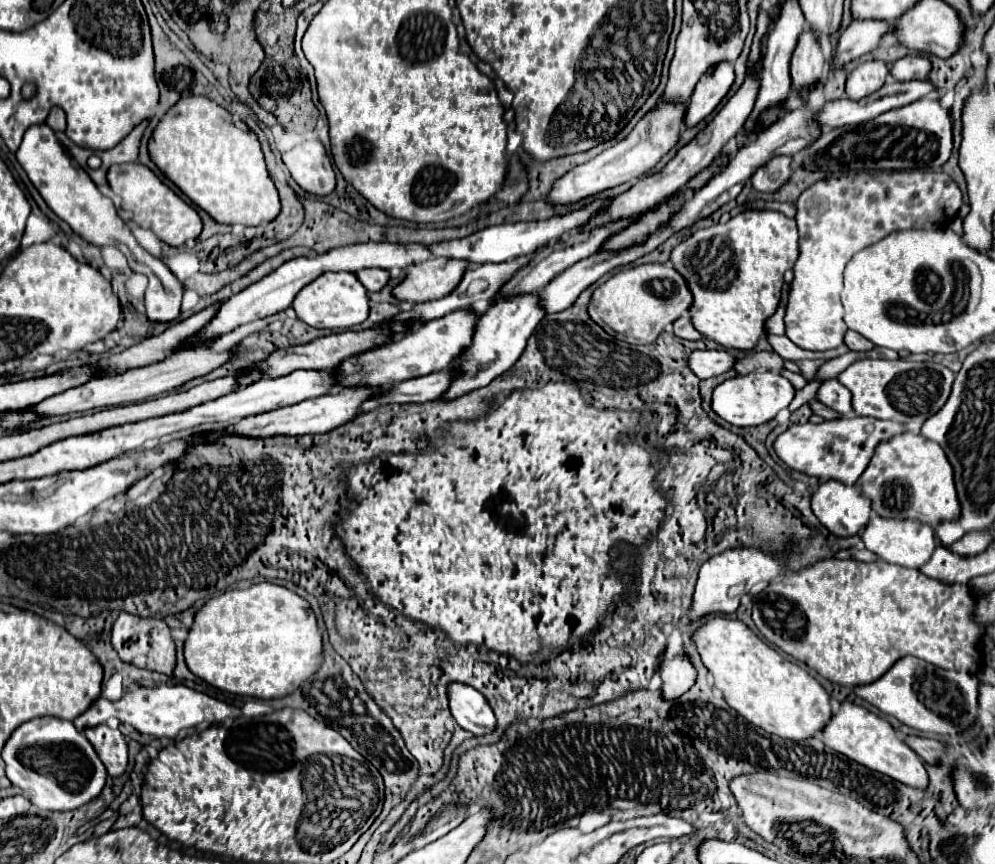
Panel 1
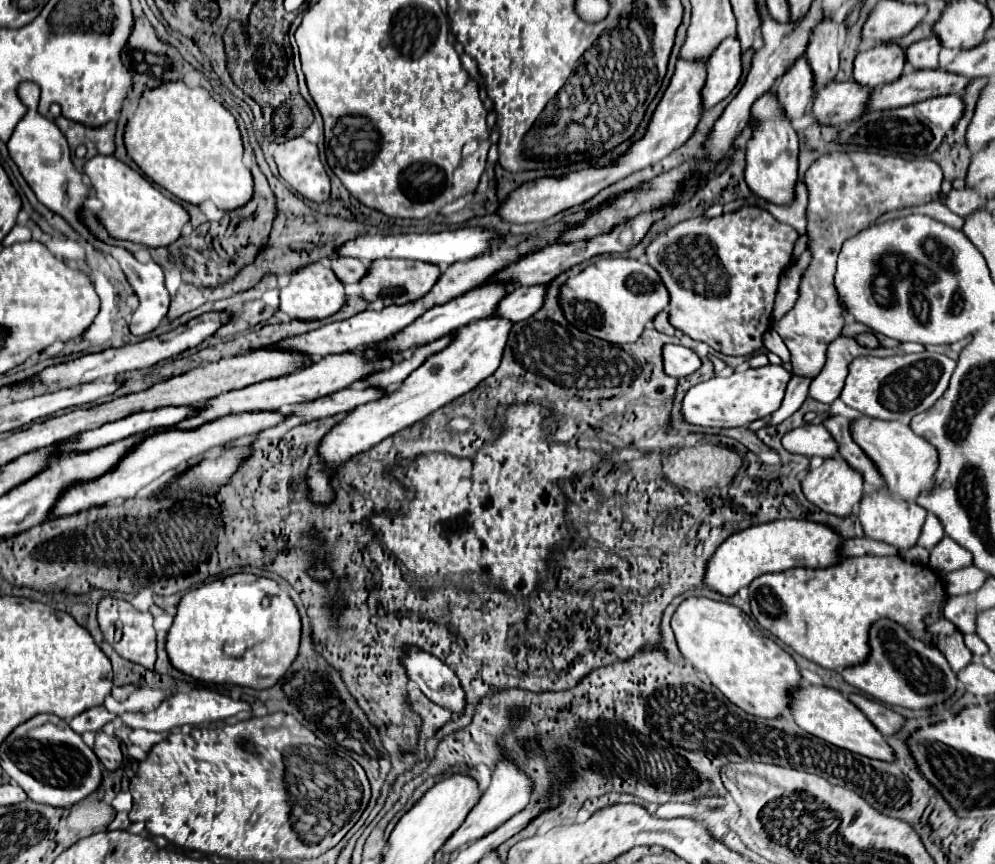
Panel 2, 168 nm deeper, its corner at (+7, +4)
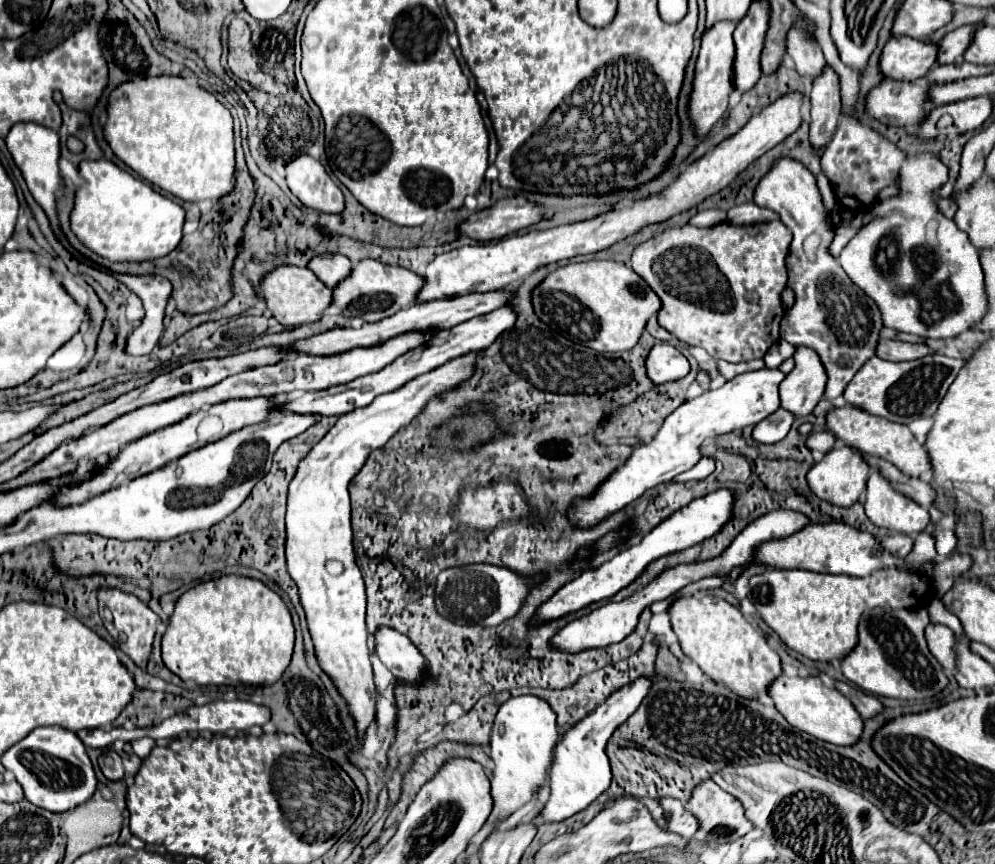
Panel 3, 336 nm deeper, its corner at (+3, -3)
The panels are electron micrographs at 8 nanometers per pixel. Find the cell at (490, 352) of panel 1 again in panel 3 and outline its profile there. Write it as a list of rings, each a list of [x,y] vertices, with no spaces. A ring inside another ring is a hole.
[[[476,352],[464,354],[460,358],[454,358],[436,370],[422,374],[404,388],[398,388],[396,392],[378,396],[372,404],[364,408],[356,408],[350,414],[342,414],[334,428],[308,452],[308,456],[300,462],[296,476],[290,482],[288,490],[288,512],[286,512],[286,562],[288,572],[292,580],[298,586],[300,604],[306,612],[308,630],[314,642],[316,658],[320,668],[330,676],[332,684],[340,692],[340,696],[346,700],[350,716],[354,720],[358,740],[366,736],[366,730],[374,722],[376,716],[376,686],[372,680],[372,662],[370,662],[370,648],[368,648],[368,630],[366,630],[366,594],[364,594],[364,580],[360,574],[360,568],[354,558],[354,546],[352,546],[352,530],[350,530],[350,498],[348,498],[348,484],[350,480],[360,472],[364,466],[368,454],[376,448],[382,448],[402,426],[410,424],[412,418],[424,410],[424,404],[436,396],[438,392],[450,390],[458,386],[458,382],[472,376],[476,366]]]

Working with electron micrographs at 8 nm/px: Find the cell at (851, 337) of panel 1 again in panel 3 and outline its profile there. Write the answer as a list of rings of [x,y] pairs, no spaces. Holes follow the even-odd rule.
[[[882,338],[876,350],[876,356],[880,356],[882,360],[890,360],[890,362],[902,362],[902,360],[914,360],[914,358],[924,358],[928,354],[934,354],[934,350],[930,346],[926,346],[924,342],[920,344],[910,344],[910,342],[900,342],[900,340],[888,340]]]

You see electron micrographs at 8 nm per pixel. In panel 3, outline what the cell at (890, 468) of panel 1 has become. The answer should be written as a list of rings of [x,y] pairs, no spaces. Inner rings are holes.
[[[842,404],[842,406],[832,408],[826,414],[826,428],[834,436],[844,440],[848,446],[854,446],[860,452],[870,452],[872,456],[878,456],[878,458],[884,458],[884,460],[892,462],[894,466],[898,466],[908,476],[918,476],[920,478],[920,476],[926,476],[926,472],[928,472],[930,458],[928,458],[926,450],[918,444],[914,434],[908,430],[908,426],[904,426],[904,424],[888,422],[882,416],[872,416],[872,414],[864,412],[862,408]]]

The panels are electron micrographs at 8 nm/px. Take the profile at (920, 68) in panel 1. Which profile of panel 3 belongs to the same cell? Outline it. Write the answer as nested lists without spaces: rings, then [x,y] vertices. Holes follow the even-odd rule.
[[[970,24],[970,26],[962,26],[962,28],[956,28],[954,32],[946,34],[938,46],[940,46],[940,52],[938,52],[938,64],[950,64],[954,62],[958,56],[962,56],[966,52],[966,48],[970,46],[972,42],[972,36],[974,36],[974,30],[976,30],[978,24]]]

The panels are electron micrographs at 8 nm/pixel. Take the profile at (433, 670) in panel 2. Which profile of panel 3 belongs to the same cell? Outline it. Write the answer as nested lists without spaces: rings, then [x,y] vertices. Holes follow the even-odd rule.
[[[380,626],[374,632],[374,654],[380,662],[404,682],[420,682],[426,676],[426,660],[408,636],[394,628]]]

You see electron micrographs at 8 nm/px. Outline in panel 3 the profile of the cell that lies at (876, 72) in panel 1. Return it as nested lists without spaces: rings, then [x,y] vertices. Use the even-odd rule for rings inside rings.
[[[892,36],[882,50],[880,68],[886,78],[914,82],[922,78],[938,56],[938,44],[910,36]]]

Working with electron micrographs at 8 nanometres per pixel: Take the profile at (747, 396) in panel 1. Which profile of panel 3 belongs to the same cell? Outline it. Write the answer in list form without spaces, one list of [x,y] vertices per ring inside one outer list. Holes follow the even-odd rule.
[[[762,368],[756,372],[740,374],[728,380],[722,388],[704,392],[702,396],[678,406],[664,420],[664,426],[658,430],[658,434],[650,442],[638,444],[632,450],[630,458],[622,466],[618,466],[590,496],[572,500],[570,508],[566,510],[566,516],[572,522],[572,526],[580,530],[598,526],[602,520],[622,510],[628,502],[640,498],[646,490],[670,482],[674,476],[690,470],[702,458],[700,446],[706,438],[722,436],[734,430],[742,430],[746,426],[754,426],[772,412],[776,412],[780,408],[778,386],[782,380],[784,374],[780,370]]]

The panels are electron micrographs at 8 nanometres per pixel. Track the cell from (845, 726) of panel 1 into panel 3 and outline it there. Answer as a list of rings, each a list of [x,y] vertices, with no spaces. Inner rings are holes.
[[[782,674],[770,684],[768,694],[774,700],[776,710],[794,728],[798,728],[802,732],[808,732],[810,736],[814,736],[818,740],[838,744],[838,746],[846,746],[846,744],[854,744],[862,734],[862,718],[856,712],[856,708],[836,688],[826,686],[820,680],[820,676],[790,678],[790,676]]]

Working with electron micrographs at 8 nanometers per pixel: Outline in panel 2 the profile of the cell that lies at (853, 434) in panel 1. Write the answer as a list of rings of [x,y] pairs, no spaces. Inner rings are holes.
[[[804,423],[802,427],[796,427],[788,431],[782,437],[782,447],[794,455],[804,455],[804,457],[822,457],[822,459],[832,459],[838,455],[840,445],[836,445],[834,437],[824,429],[824,425],[816,423]]]

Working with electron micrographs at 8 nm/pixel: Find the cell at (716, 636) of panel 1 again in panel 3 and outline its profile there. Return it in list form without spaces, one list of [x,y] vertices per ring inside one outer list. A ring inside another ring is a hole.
[[[678,596],[670,604],[672,630],[688,658],[712,678],[722,680],[726,688],[744,698],[754,698],[756,692],[766,692],[774,678],[782,674],[780,656],[768,646],[766,638],[756,632],[750,622],[722,598],[716,596]]]

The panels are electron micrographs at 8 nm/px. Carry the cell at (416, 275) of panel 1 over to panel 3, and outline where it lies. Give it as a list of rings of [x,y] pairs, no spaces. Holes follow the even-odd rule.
[[[360,260],[352,266],[350,276],[332,288],[332,304],[340,306],[344,310],[344,316],[358,316],[364,322],[378,322],[386,316],[396,314],[398,310],[412,306],[422,284],[422,276],[406,268],[382,264],[378,260]]]

